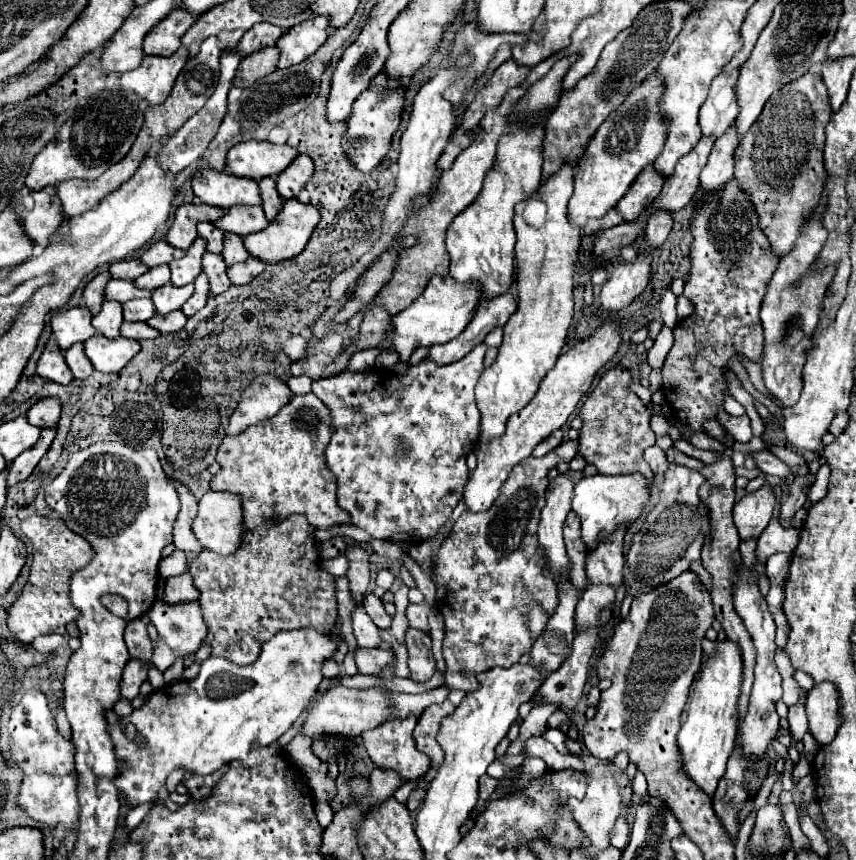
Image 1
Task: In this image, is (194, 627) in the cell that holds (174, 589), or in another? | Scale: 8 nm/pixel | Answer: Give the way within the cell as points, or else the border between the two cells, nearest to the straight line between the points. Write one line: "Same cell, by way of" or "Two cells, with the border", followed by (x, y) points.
Two cells, with the border (158, 600), (161, 603), (171, 605), (180, 605), (183, 603), (198, 601)

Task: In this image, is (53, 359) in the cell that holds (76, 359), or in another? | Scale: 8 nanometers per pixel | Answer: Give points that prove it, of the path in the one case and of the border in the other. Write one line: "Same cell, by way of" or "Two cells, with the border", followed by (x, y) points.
Two cells, with the border (64, 352), (65, 361), (67, 362), (69, 369), (71, 369), (71, 371), (73, 372), (73, 377), (75, 381)

